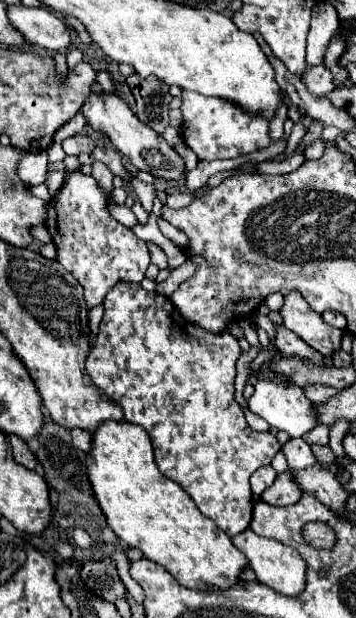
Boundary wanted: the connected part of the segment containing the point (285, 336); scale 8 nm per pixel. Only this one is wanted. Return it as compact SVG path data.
M277 324L275 330L277 330L275 344L277 344L277 348L279 348L281 354L285 354L285 356L297 354L297 356L303 356L303 358L311 360L313 364L323 364L325 362L323 356L319 352L315 352L315 348L311 348L303 340L299 340L299 336L295 336L293 332L289 332L283 324Z

